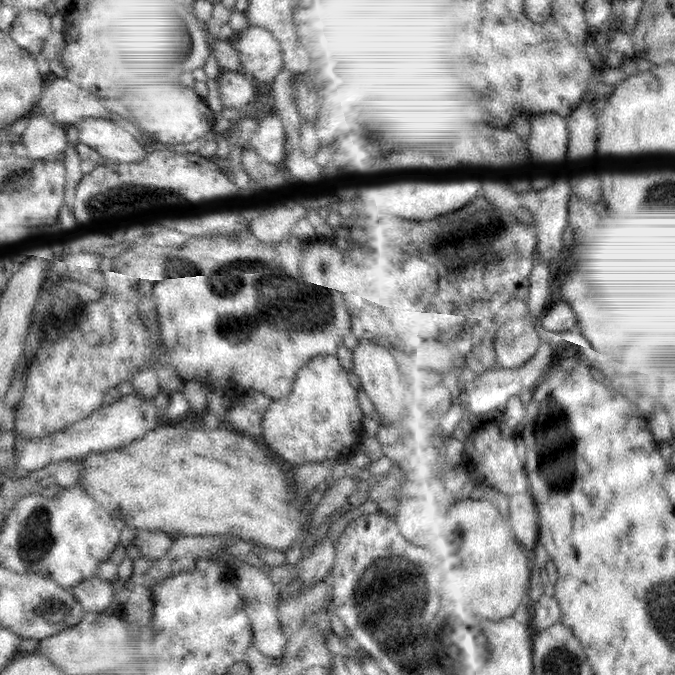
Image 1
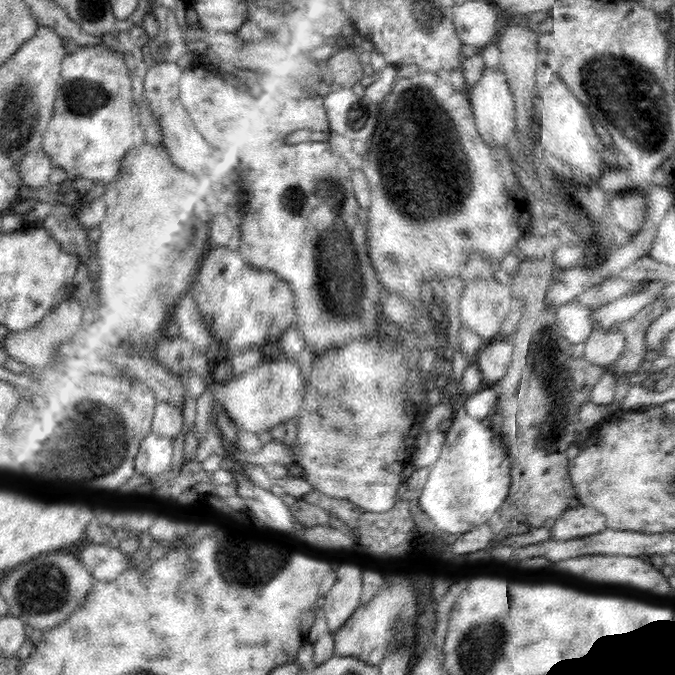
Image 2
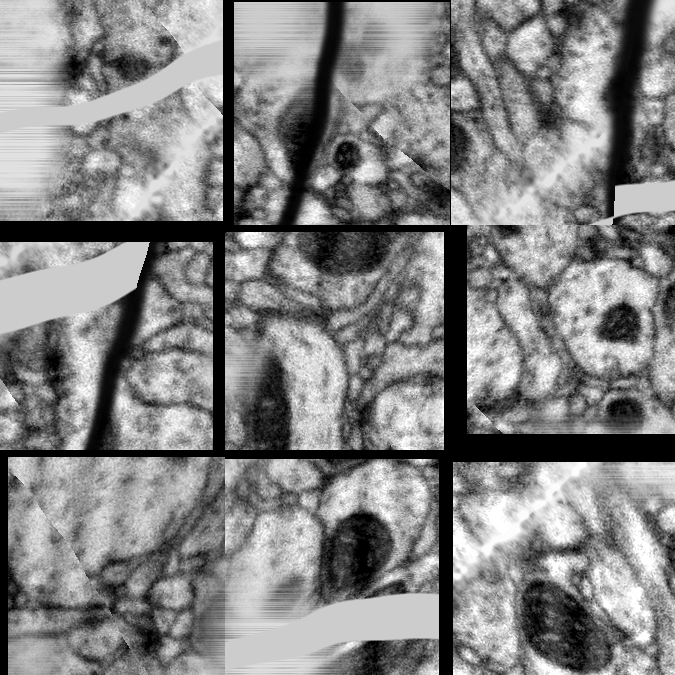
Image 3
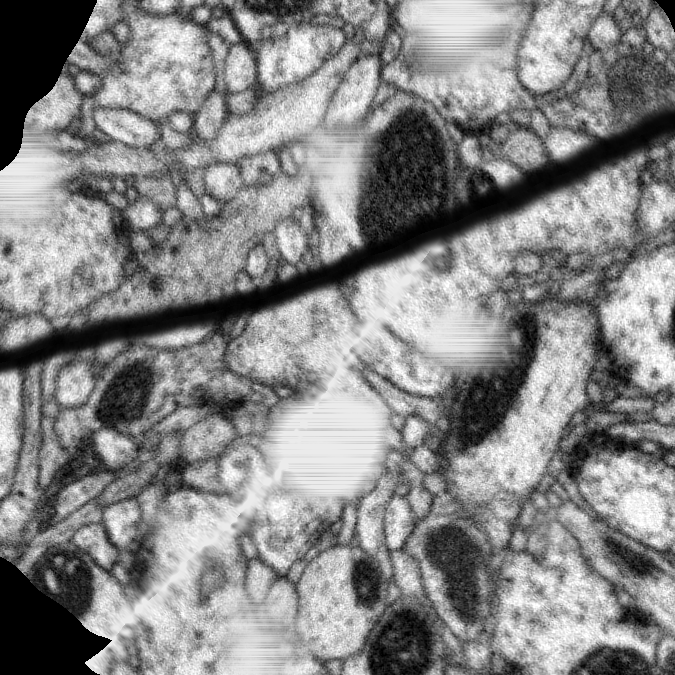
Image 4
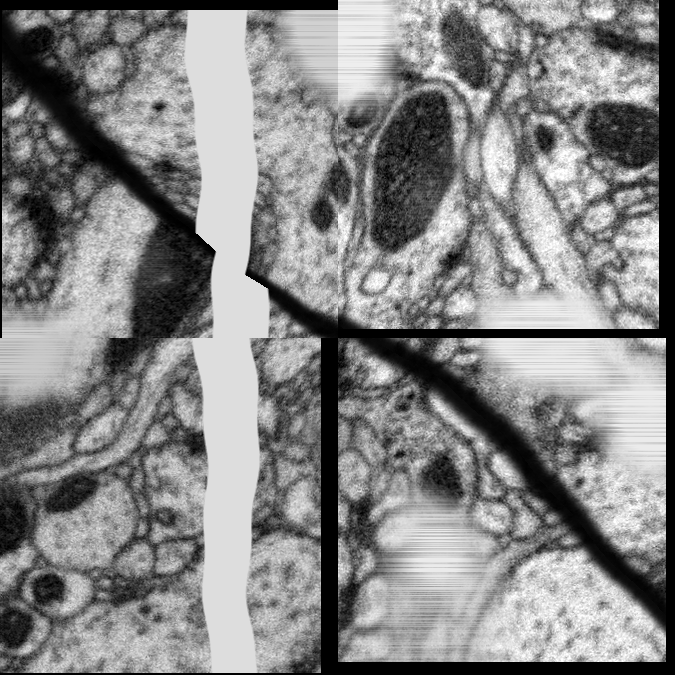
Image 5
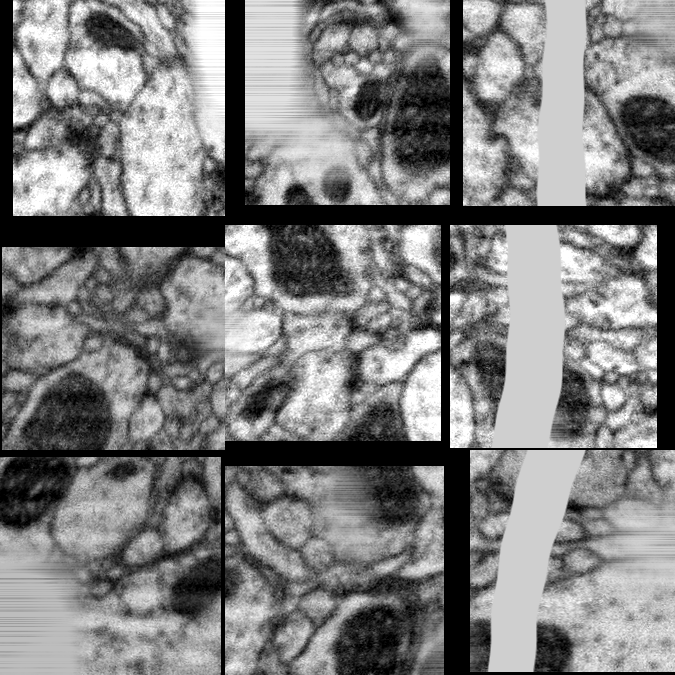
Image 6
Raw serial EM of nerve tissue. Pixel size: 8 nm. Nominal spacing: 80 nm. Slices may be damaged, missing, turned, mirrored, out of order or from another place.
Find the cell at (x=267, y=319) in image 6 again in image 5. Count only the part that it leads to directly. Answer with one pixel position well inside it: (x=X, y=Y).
(x=289, y=353)

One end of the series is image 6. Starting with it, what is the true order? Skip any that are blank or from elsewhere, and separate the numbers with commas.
6, 1, 2, 3, 4, 5

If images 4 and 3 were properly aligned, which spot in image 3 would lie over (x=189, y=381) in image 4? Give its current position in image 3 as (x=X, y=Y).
(x=493, y=180)

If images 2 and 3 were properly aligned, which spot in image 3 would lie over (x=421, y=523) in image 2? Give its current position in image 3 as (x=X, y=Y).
(x=459, y=191)

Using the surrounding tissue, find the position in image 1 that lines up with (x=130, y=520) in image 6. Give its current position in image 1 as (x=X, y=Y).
(x=495, y=524)

